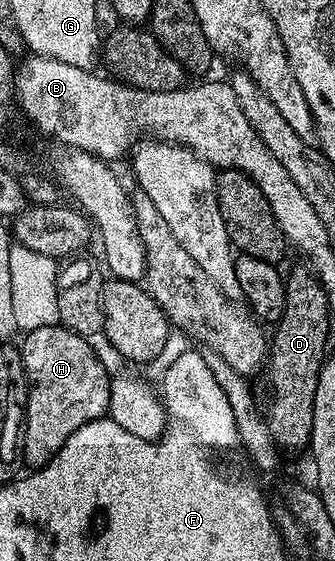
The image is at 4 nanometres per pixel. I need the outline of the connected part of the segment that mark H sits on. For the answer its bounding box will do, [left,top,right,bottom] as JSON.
[18,323,111,467]

